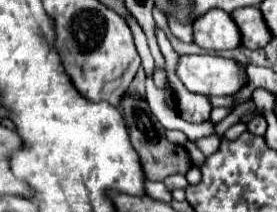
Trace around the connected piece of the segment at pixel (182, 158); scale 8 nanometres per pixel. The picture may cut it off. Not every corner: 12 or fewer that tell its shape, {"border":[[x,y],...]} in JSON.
{"border":[[136,92],[120,98],[148,180],[190,170],[188,150]]}

